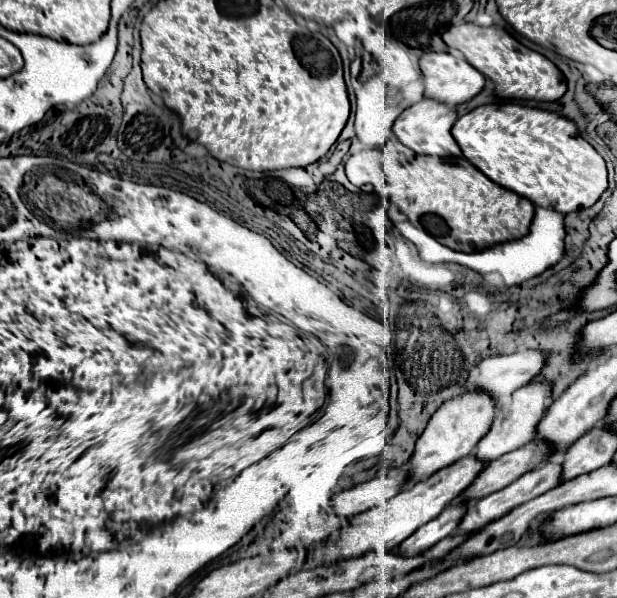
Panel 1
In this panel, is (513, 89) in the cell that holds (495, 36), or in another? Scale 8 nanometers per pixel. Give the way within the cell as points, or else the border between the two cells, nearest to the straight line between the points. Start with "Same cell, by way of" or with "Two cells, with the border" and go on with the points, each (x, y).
Same cell, by way of (489, 53), (505, 80), (509, 90)

